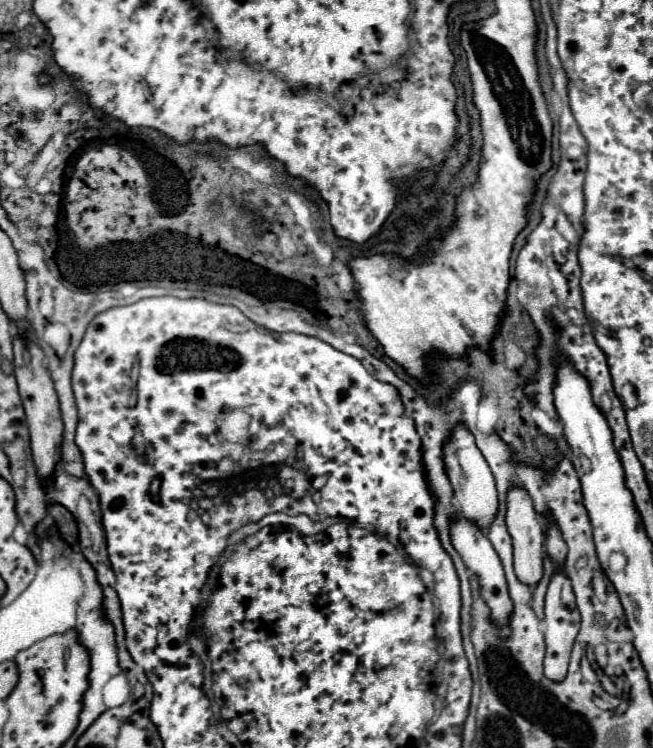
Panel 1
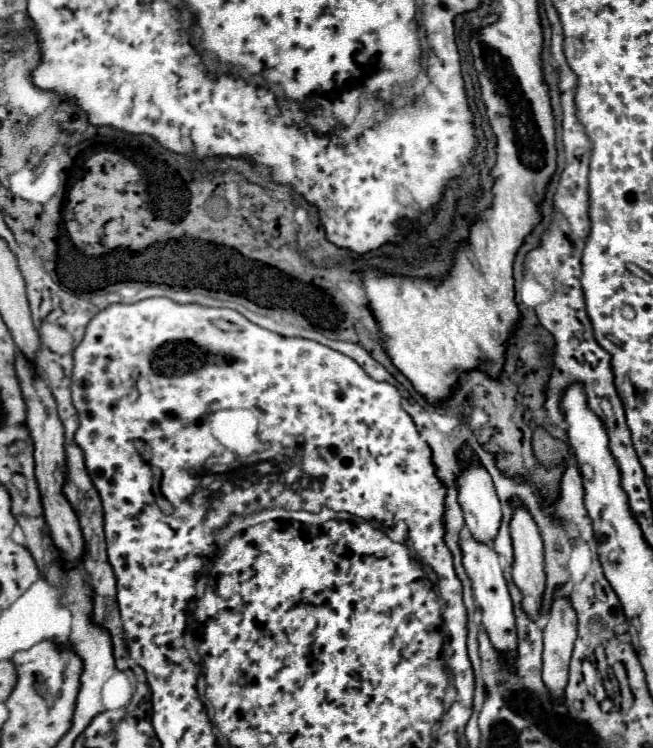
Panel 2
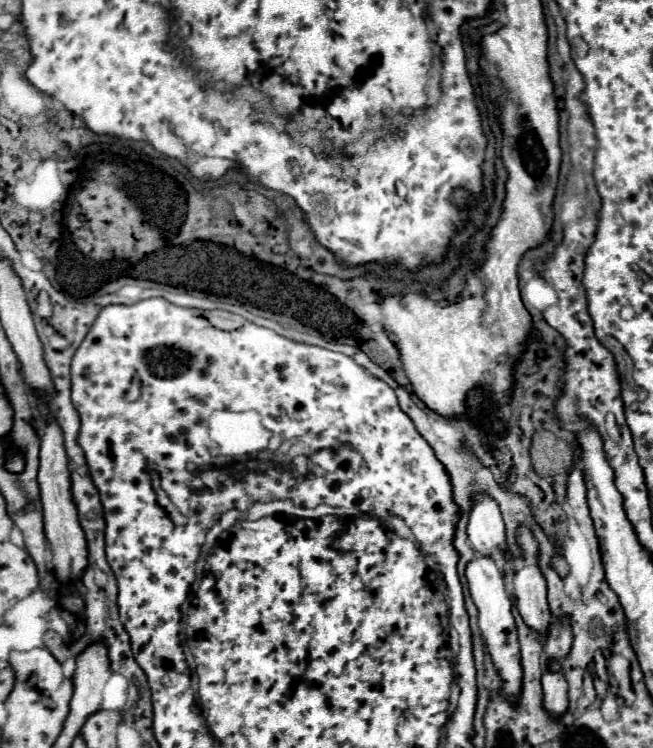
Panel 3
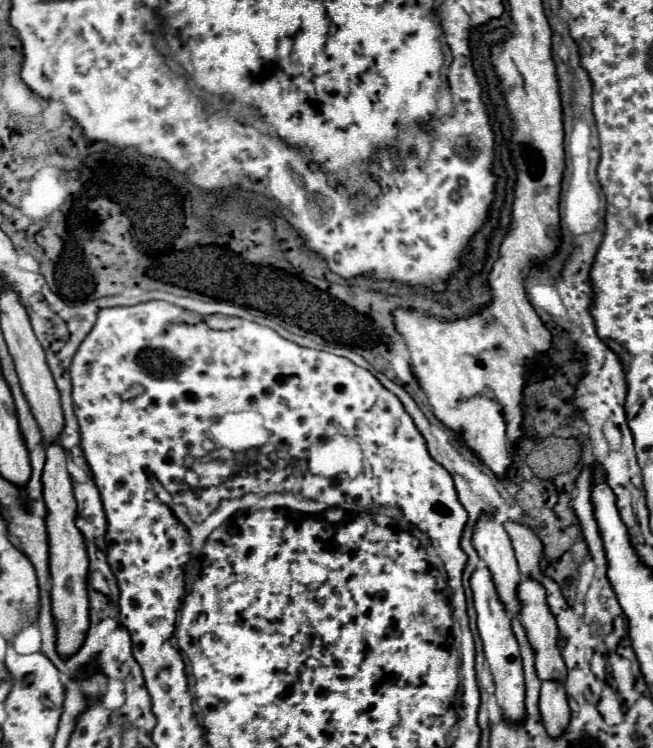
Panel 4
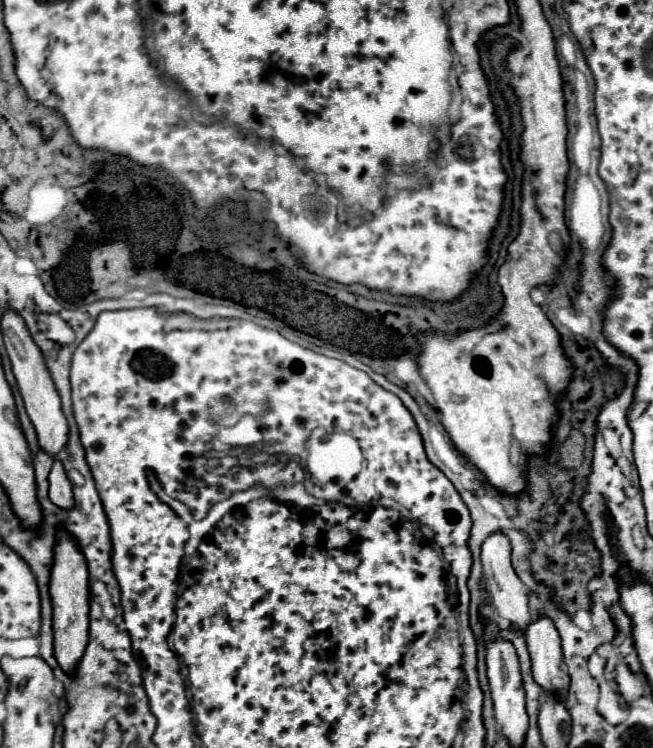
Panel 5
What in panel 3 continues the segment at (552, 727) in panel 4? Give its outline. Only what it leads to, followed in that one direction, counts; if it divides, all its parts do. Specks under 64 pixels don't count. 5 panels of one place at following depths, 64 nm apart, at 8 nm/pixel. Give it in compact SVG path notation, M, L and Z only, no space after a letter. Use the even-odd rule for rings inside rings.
M546 666L542 674L542 688L544 688L544 708L552 716L562 716L568 708L568 682L562 672L550 670Z

